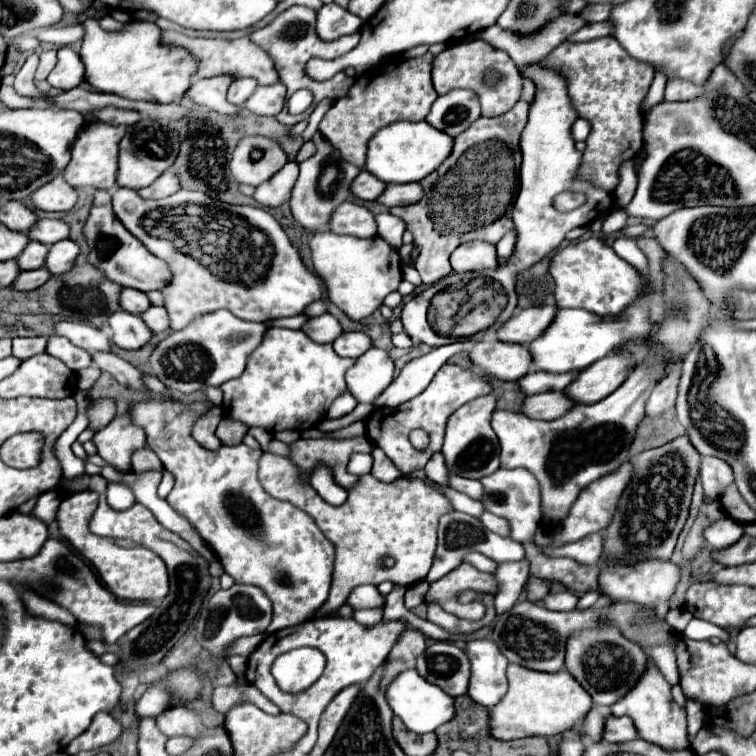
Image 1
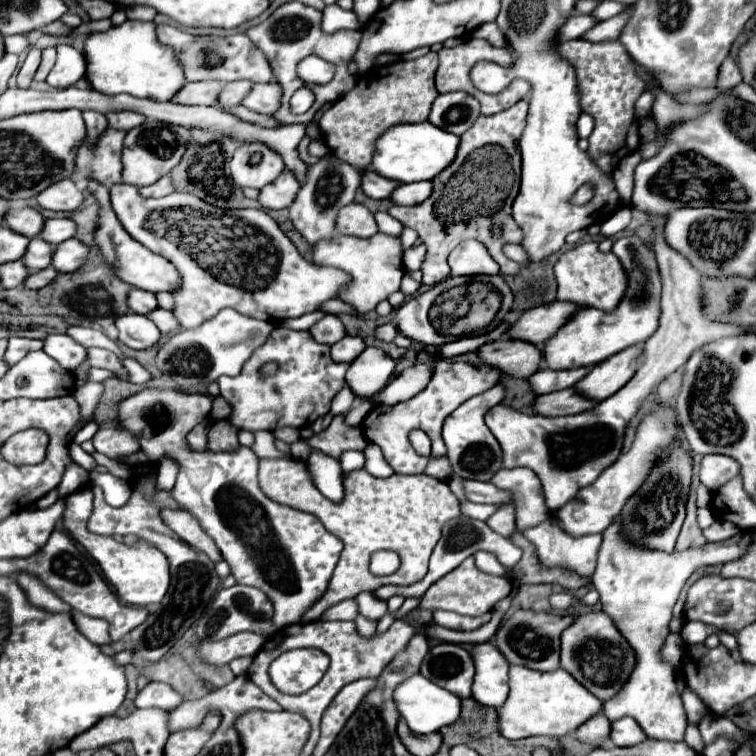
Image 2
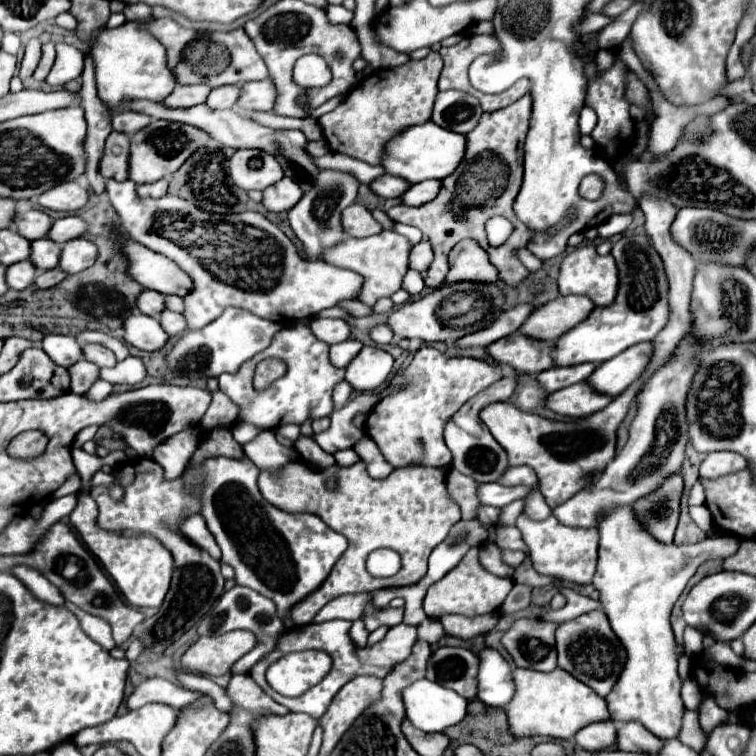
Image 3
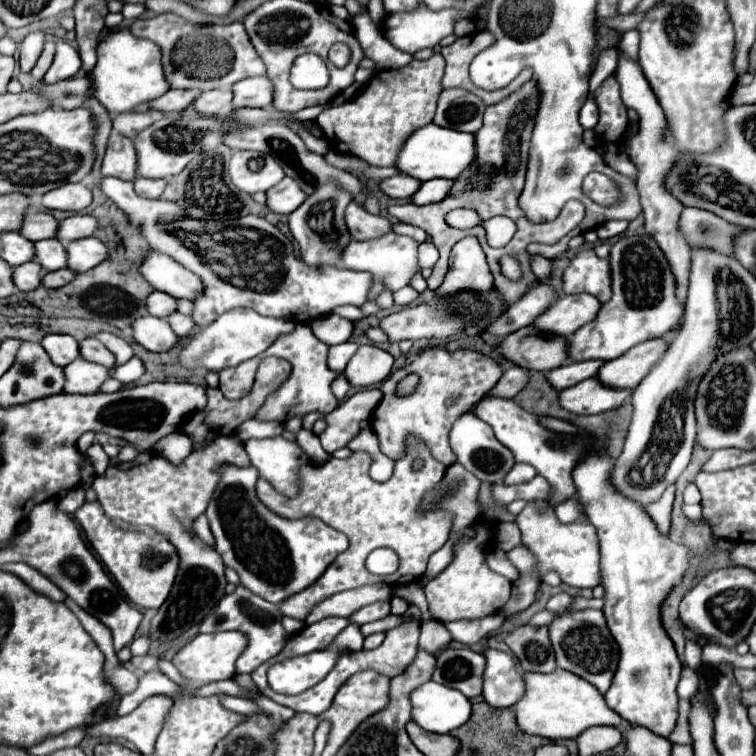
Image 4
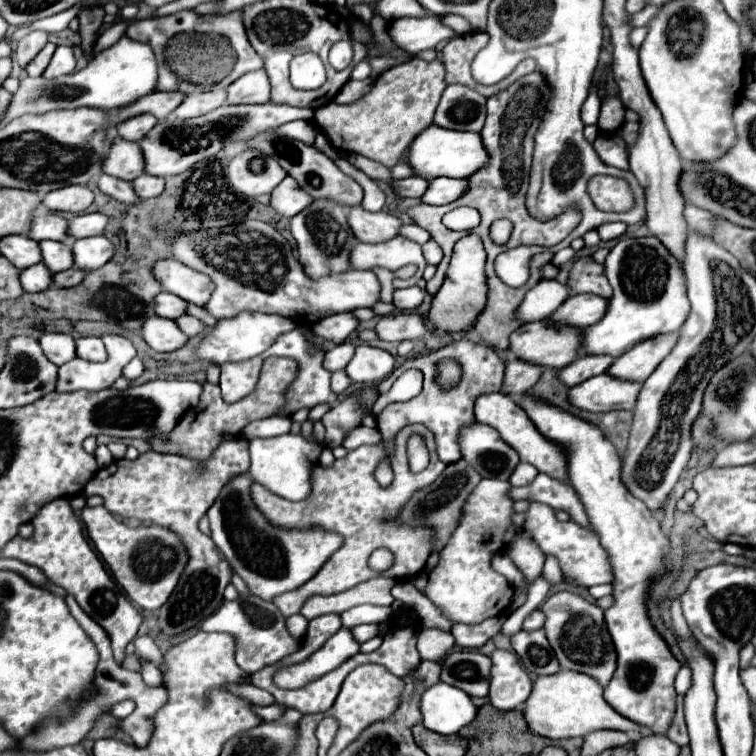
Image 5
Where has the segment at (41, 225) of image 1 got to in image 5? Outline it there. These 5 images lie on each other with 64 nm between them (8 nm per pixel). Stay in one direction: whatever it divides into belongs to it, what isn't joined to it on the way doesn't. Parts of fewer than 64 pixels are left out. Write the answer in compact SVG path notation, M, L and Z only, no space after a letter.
M80 214L68 224L68 236L78 240L78 238L88 238L88 236L98 236L102 234L106 226L106 216L102 214Z

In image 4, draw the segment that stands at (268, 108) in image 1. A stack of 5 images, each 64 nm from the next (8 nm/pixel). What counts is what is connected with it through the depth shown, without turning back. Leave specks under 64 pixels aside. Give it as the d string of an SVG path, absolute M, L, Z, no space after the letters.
M244 78L242 82L234 84L234 108L268 108L272 106L272 94L274 86L272 82L262 78Z

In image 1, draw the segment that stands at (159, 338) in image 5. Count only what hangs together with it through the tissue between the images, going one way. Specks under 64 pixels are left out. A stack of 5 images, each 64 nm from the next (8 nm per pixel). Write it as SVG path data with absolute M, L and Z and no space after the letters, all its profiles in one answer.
M114 312L108 316L106 322L112 328L112 342L118 348L136 350L144 346L152 336L152 332L142 326L142 320L130 312Z

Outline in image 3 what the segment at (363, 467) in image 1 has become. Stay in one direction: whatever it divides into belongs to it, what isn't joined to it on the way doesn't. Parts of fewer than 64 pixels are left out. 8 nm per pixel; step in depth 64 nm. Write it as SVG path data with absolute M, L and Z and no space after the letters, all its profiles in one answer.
M352 448L350 450L344 450L344 452L336 452L334 458L336 458L336 462L340 466L352 466L352 464L356 464L356 460L360 460L360 456Z

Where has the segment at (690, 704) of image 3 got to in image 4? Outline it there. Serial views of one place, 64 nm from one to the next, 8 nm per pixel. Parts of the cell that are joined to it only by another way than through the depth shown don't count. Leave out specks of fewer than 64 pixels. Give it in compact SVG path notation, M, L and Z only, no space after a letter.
M686 668L682 670L682 678L680 678L680 684L678 684L678 696L682 700L692 700L698 692L698 672L692 670L692 668Z

